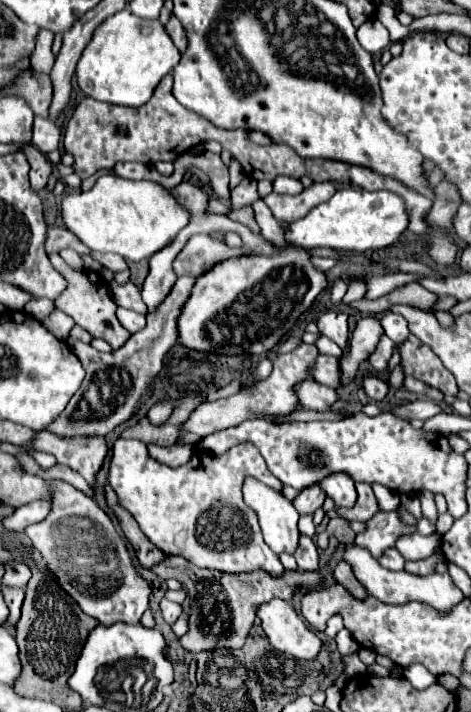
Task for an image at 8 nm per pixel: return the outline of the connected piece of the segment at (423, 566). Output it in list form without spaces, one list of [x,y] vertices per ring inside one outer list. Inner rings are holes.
[[[433,552],[429,558],[423,558],[423,560],[415,560],[415,562],[407,562],[405,564],[405,570],[413,572],[413,574],[433,574],[435,572],[435,566],[443,560],[443,556],[439,552]]]

